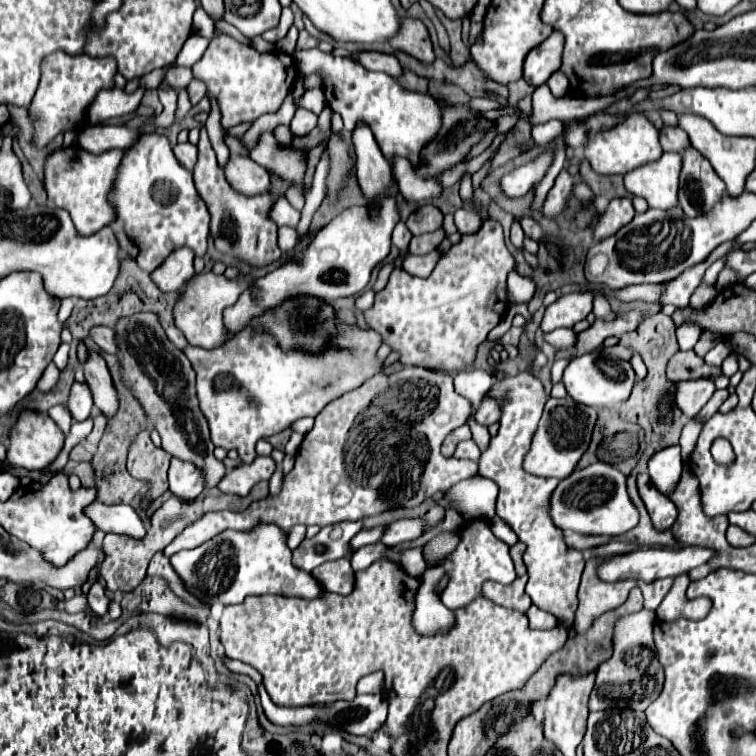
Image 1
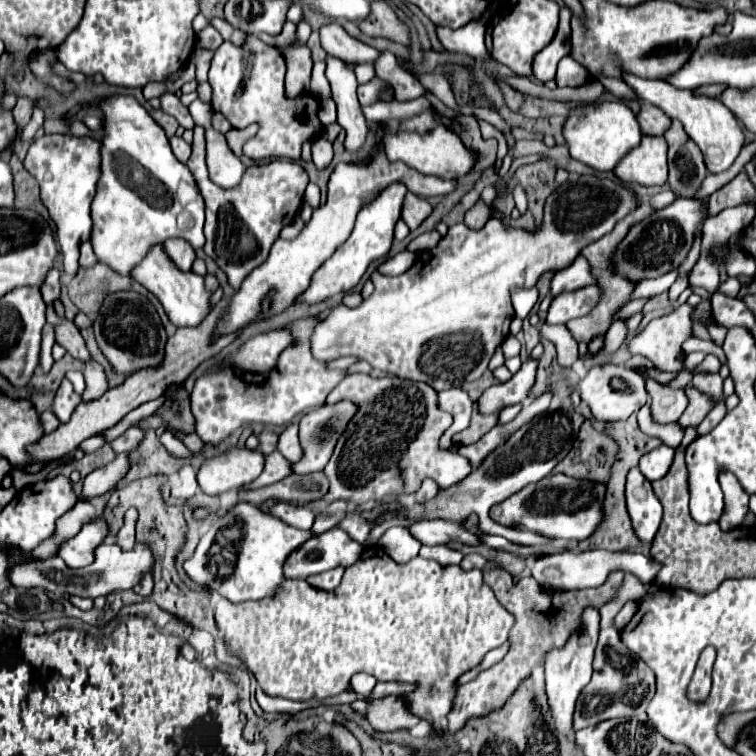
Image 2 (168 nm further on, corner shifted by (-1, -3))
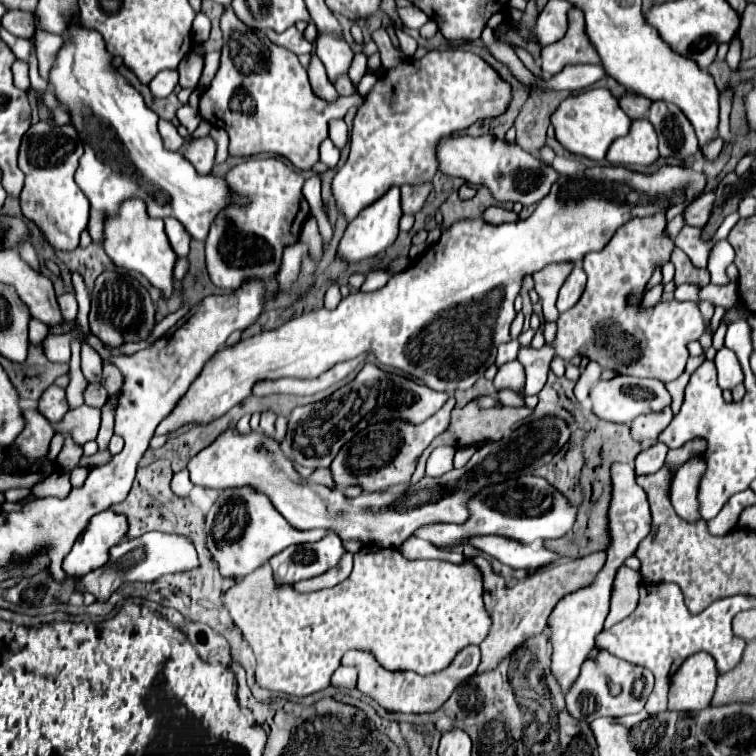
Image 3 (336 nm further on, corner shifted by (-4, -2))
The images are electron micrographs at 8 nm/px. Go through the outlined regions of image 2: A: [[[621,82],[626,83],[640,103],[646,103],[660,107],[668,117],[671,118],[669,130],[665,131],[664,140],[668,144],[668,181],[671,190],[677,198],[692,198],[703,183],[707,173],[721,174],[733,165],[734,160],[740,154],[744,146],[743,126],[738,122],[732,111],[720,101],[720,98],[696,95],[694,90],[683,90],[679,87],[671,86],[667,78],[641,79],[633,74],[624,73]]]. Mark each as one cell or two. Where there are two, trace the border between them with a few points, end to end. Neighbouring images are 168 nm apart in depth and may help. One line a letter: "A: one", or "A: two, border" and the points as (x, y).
A: two, border (671, 118), (675, 118), (681, 124), (687, 136), (697, 146), (708, 172)

